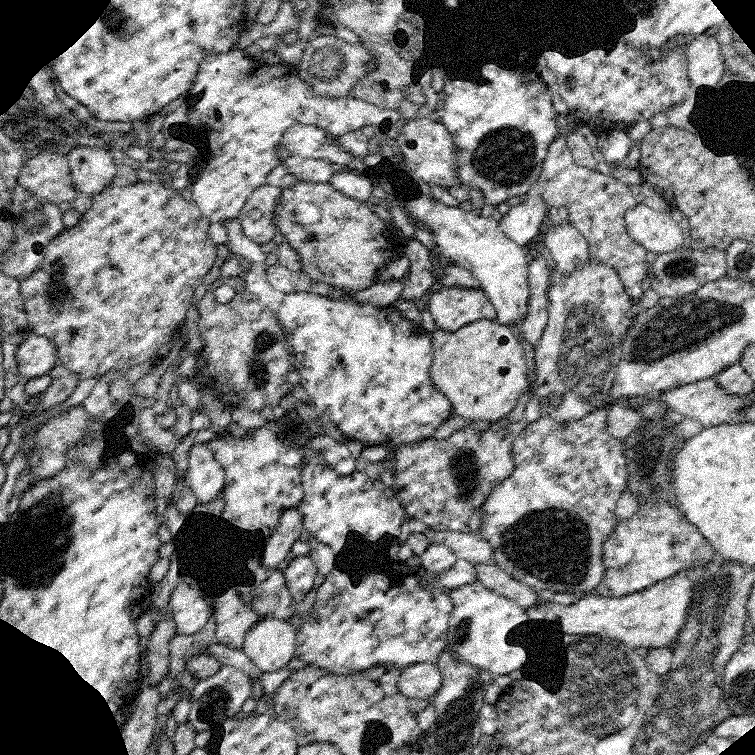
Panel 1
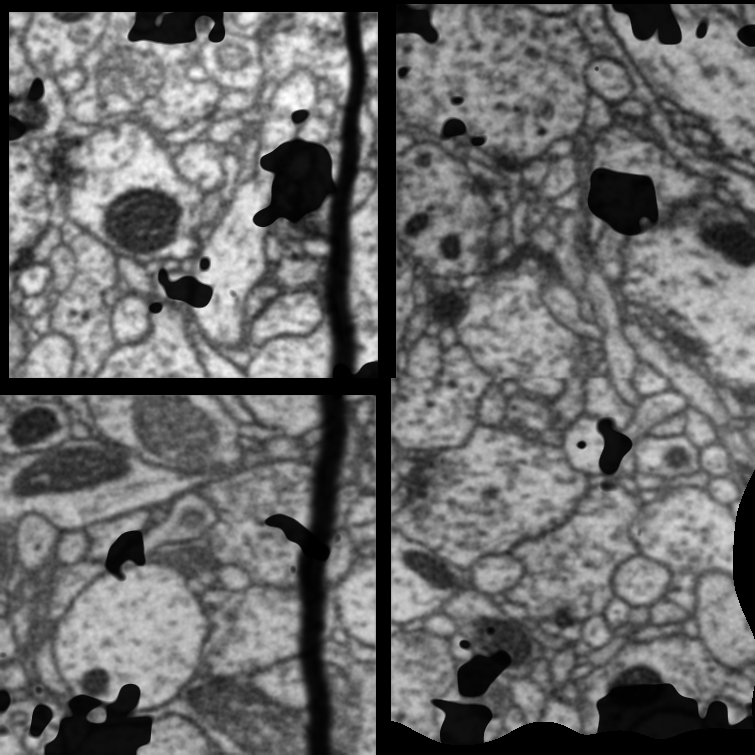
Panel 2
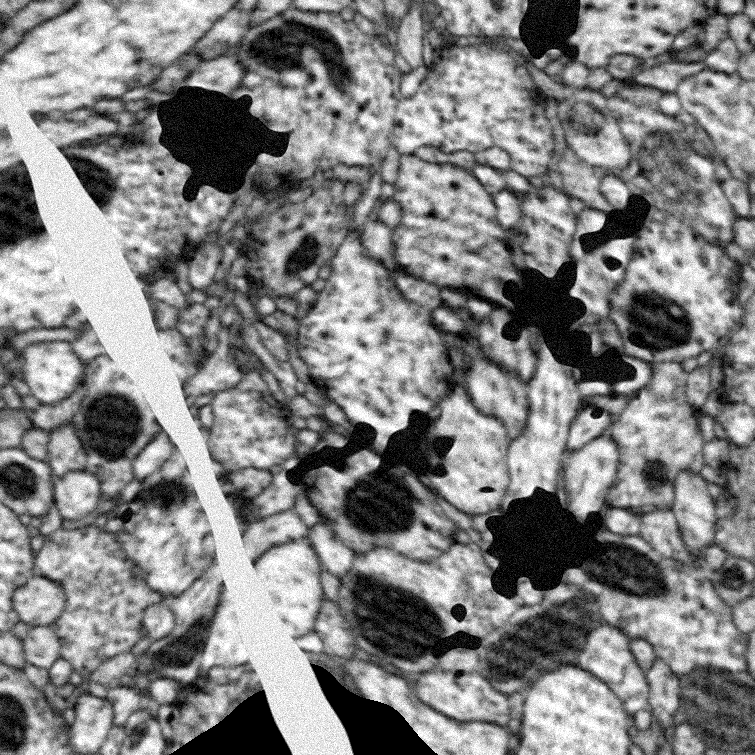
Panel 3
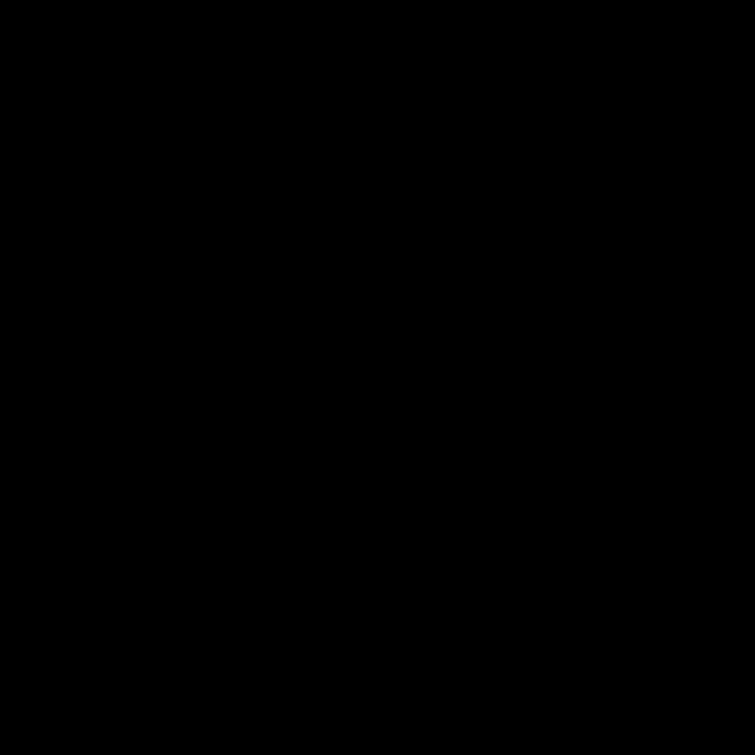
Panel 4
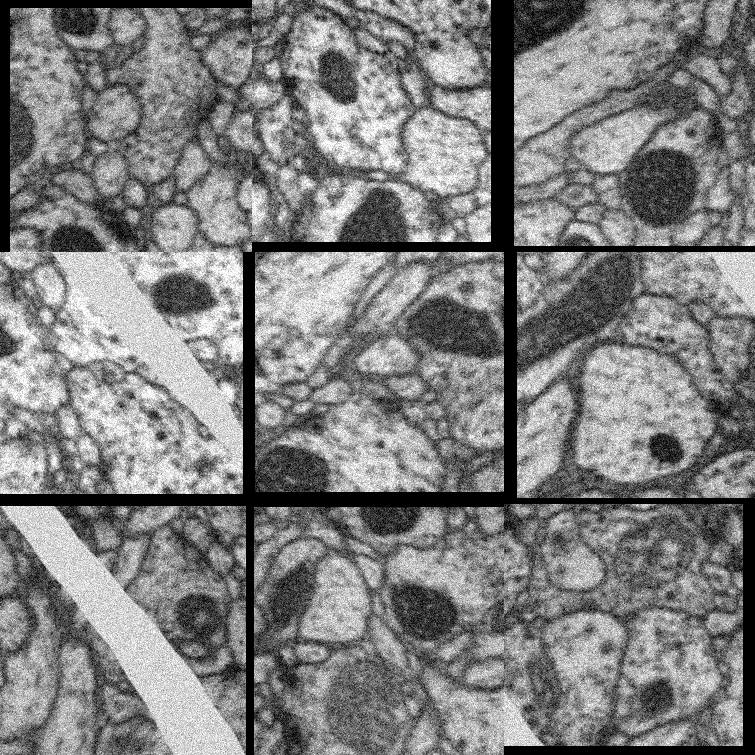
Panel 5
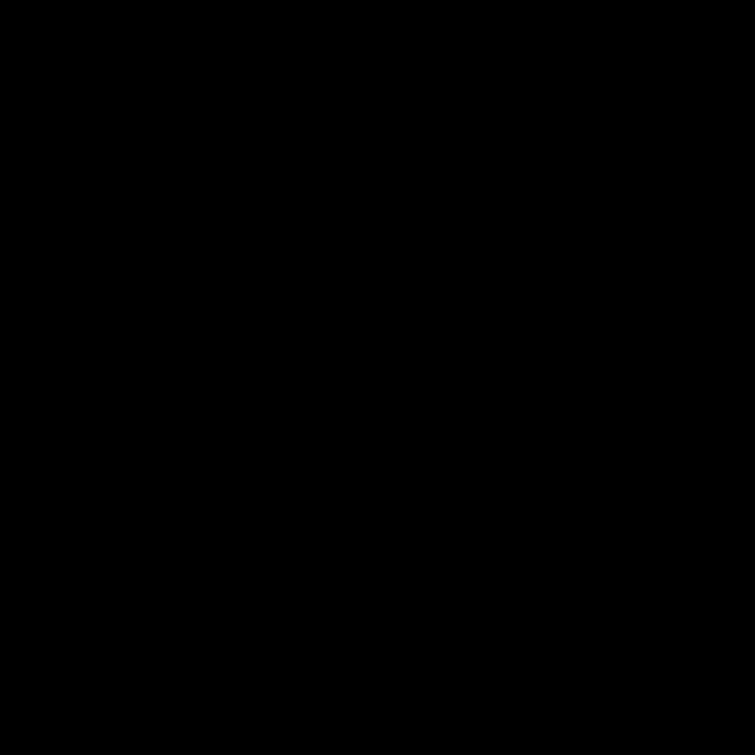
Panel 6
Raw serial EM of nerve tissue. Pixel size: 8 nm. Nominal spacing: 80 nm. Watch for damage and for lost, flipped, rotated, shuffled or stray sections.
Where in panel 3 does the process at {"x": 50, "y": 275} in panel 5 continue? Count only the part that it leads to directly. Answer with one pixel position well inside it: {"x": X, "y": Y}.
{"x": 410, "y": 35}

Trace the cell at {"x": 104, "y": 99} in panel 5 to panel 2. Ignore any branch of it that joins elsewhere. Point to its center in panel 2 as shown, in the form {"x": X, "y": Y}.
{"x": 640, "y": 581}

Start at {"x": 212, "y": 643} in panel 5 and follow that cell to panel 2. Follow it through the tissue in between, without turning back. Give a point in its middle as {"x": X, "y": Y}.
{"x": 80, "y": 315}

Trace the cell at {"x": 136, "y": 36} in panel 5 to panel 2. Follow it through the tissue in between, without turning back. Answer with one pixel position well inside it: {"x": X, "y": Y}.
{"x": 592, "y": 447}

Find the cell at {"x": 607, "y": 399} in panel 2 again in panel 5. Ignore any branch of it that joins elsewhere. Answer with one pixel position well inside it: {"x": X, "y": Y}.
{"x": 619, "y": 232}

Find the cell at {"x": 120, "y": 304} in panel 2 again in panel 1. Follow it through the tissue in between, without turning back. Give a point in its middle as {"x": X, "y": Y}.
{"x": 565, "y": 242}

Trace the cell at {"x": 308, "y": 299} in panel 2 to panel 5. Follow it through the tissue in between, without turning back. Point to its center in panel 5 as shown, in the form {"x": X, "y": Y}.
{"x": 9, "y": 620}

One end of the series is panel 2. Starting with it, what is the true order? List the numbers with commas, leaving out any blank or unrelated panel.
2, 1, 3, 5

